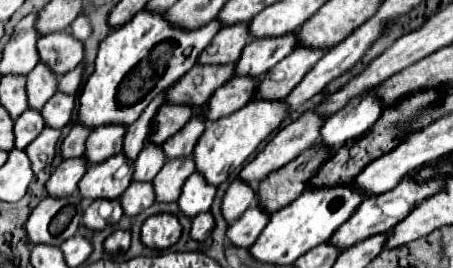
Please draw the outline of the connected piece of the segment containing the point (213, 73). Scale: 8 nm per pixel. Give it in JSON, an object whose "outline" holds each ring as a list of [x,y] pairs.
{"outline":[[[235,63],[231,65],[195,65],[191,73],[183,75],[169,91],[167,103],[185,103],[199,107],[209,101],[211,93],[225,85],[235,75]]]}

